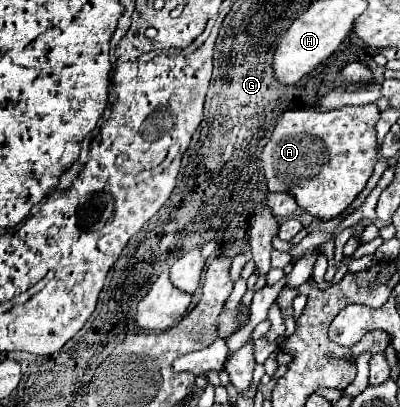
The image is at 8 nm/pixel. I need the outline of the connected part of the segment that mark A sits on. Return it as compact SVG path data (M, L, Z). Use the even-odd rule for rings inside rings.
M375 104L343 106L327 112L317 112L315 106L283 112L261 156L267 192L289 192L315 220L327 222L339 216L373 174L377 162L375 124L379 114Z

